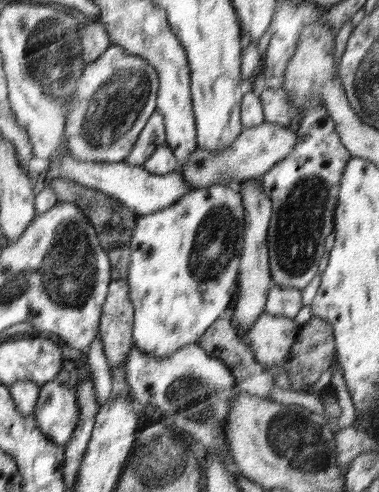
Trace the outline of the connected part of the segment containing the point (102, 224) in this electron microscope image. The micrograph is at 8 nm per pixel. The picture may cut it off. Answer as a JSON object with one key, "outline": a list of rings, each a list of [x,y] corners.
{"outline":[[[54,178],[50,182],[49,187],[57,193],[59,203],[71,202],[76,204],[95,228],[100,246],[104,249],[104,252],[106,252],[110,260],[111,280],[125,279],[130,264],[129,242],[138,214],[135,214],[135,212],[116,197],[109,196],[96,189],[79,185],[70,179]]]}

